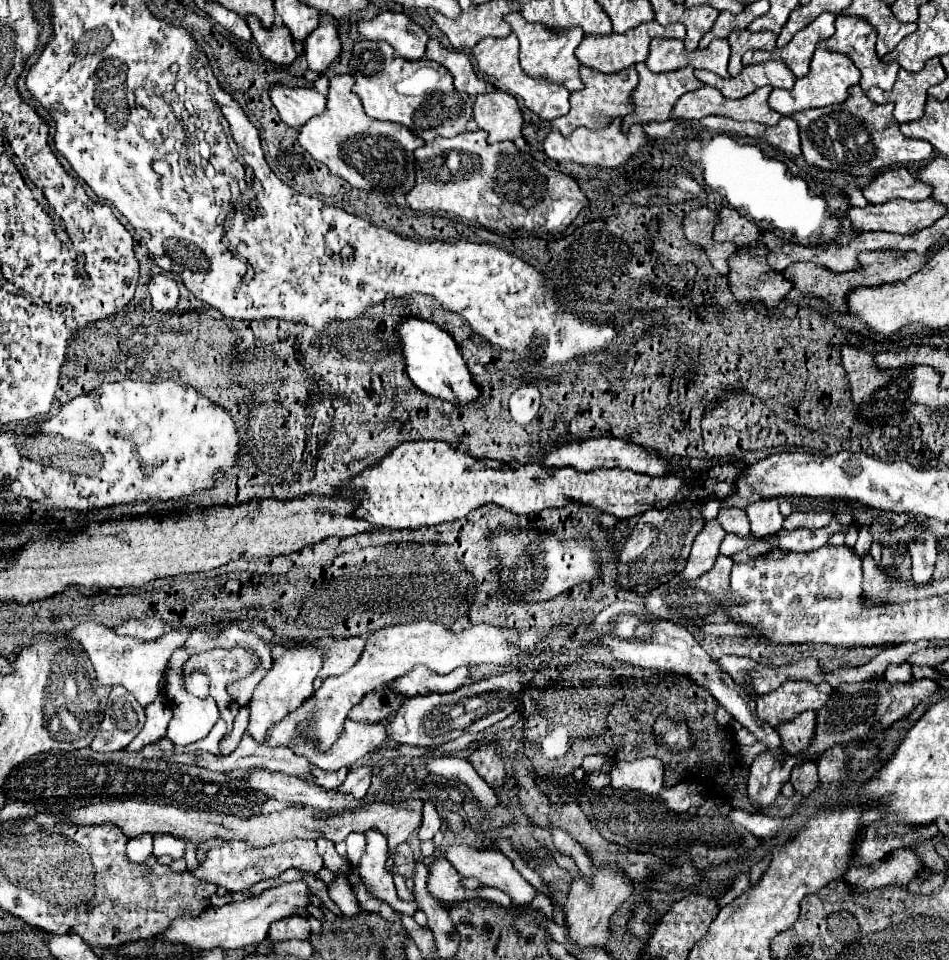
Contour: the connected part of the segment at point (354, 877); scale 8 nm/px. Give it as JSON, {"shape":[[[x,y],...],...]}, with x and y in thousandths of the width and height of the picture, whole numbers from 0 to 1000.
{"shape":[[[368,868],[364,878],[366,878],[366,895],[370,897],[370,903],[372,903],[372,909],[368,911],[368,918],[378,918],[376,897],[380,895],[380,891],[385,886],[385,868]]]}

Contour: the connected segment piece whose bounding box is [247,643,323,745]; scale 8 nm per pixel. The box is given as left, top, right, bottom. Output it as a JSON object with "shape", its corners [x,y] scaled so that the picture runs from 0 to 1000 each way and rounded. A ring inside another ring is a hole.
{"shape":[[[319,670],[317,674],[309,676],[298,676],[296,682],[288,684],[288,695],[286,699],[277,705],[277,709],[271,714],[264,732],[262,732],[262,755],[260,764],[269,770],[271,776],[279,776],[281,772],[281,759],[296,751],[302,743],[311,741],[313,736],[319,734],[323,726],[330,724],[330,709],[334,699],[338,697],[340,691],[340,678],[328,674],[326,670]]]}

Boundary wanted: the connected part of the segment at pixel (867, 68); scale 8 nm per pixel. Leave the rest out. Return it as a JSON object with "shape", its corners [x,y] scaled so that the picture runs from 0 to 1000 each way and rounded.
{"shape":[[[884,16],[882,22],[880,22],[880,36],[874,39],[874,41],[867,41],[863,43],[863,49],[865,51],[876,51],[876,53],[888,53],[893,55],[901,70],[907,74],[907,93],[914,95],[916,91],[928,91],[933,95],[937,95],[945,82],[945,74],[947,74],[947,68],[945,66],[933,66],[924,59],[924,53],[922,53],[922,41],[924,41],[924,32],[920,30],[920,26],[916,26],[916,22],[907,20],[907,18],[901,18],[901,16]]]}

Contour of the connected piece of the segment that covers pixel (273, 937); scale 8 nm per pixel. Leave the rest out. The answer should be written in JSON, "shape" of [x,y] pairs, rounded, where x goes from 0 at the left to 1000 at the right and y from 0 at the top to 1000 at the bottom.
{"shape":[[[309,953],[302,957],[294,957],[286,961],[281,970],[281,978],[292,982],[292,980],[305,980],[305,978],[323,978],[326,976],[326,961],[321,955]]]}

